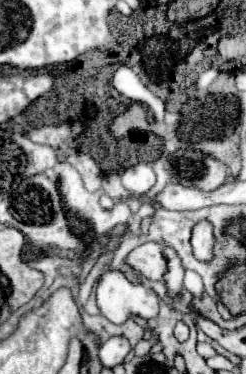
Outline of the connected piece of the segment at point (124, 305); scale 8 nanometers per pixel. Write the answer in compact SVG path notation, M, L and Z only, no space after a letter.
M109 265L99 275L95 297L99 313L115 325L131 317L149 321L159 313L159 297L153 289L131 283L123 271L111 269Z

